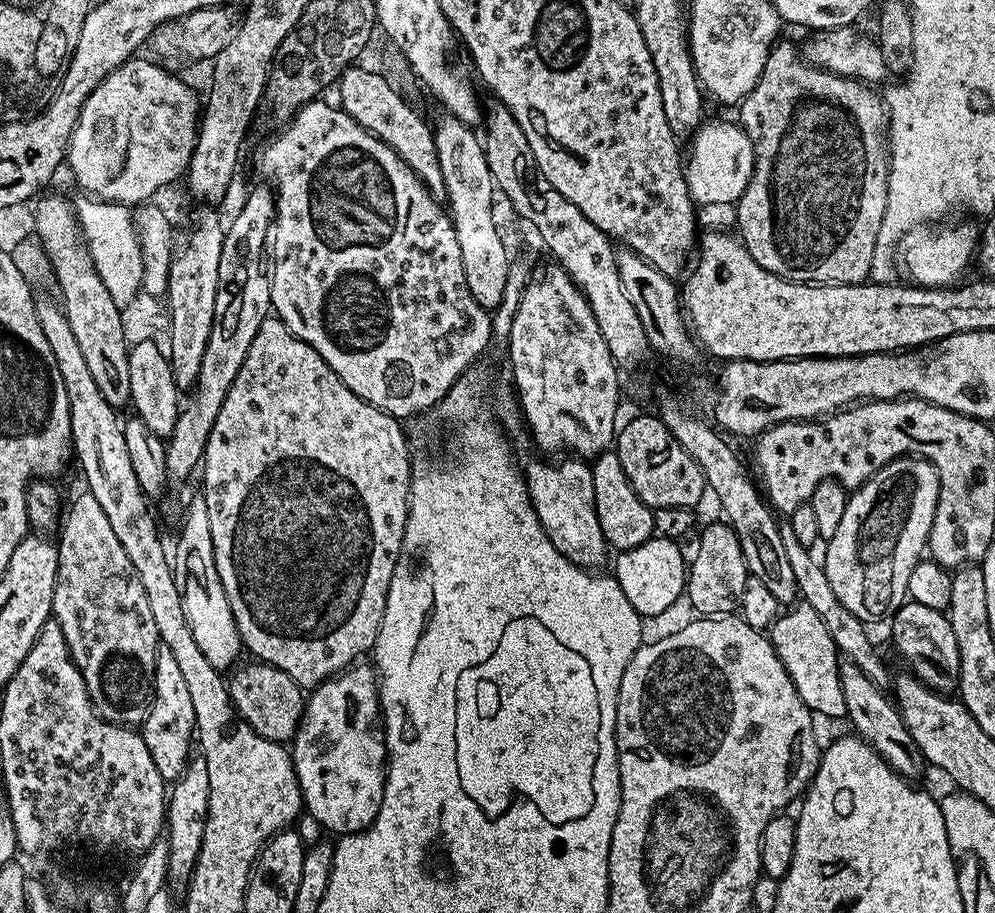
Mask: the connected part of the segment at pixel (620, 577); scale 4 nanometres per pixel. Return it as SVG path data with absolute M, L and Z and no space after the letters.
M653 536L642 546L632 547L630 551L615 555L613 575L622 587L626 598L641 617L658 616L670 609L679 597L680 599L683 597L686 590L688 564L680 547L677 541Z

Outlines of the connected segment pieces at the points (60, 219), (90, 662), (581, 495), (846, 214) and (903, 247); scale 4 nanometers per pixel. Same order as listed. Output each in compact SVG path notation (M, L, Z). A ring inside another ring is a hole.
M43 196L34 204L35 235L39 243L44 245L51 273L54 276L56 274L56 282L64 295L62 307L70 322L70 330L74 330L74 338L82 349L82 355L86 357L90 375L94 377L98 390L102 390L102 398L106 398L112 408L127 409L132 398L130 358L129 344L122 332L121 305L114 302L110 290L106 290L98 274L96 263L88 252L84 234L80 231L80 219L76 217L73 201L68 201L64 196Z
M81 494L73 504L71 501L58 534L56 553L58 574L52 599L52 616L62 626L72 661L86 682L86 690L97 714L112 724L143 725L152 706L156 655L162 647L160 635L158 626L154 626L150 602L146 602L146 590L142 590L142 582L138 582L138 574L130 558L126 558L126 550L122 550L122 542L118 542L97 499Z
M564 458L561 464L547 464L544 460L532 460L526 464L526 479L528 481L528 493L532 499L534 510L540 519L542 530L546 530L546 538L554 542L554 550L562 554L572 564L589 570L600 570L604 563L609 563L610 546L602 534L602 526L598 526L598 514L594 502L594 478L592 469L583 459Z
M777 43L768 55L760 81L750 90L746 99L740 101L738 111L739 123L752 143L754 167L752 178L746 190L736 201L736 224L740 227L739 239L748 253L767 272L772 272L784 280L792 280L795 284L862 284L869 279L872 271L872 259L878 242L878 230L882 226L882 218L886 214L886 194L888 193L888 141L885 136L888 127L886 105L879 95L872 92L867 83L850 80L847 76L835 76L824 68L815 68L804 59L801 49L792 44Z
M956 224L953 228L944 228L948 226L932 226L927 230L917 230L909 232L898 245L898 260L904 268L908 271L907 279L913 285L922 288L945 288L955 285L956 280L968 268L968 263L973 263L974 257L978 252L978 228L972 224Z

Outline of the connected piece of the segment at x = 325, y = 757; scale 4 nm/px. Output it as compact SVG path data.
M357 662L345 668L339 676L325 680L311 689L304 706L304 717L295 740L291 741L292 765L304 796L304 808L324 828L335 834L364 832L378 818L378 810L384 797L386 775L386 745L384 726L380 711L380 690L378 676L364 662Z

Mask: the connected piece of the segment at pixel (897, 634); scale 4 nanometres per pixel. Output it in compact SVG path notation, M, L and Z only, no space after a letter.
M906 602L891 617L892 640L896 643L896 652L904 659L909 673L920 679L927 688L941 694L952 694L957 691L959 682L958 645L951 630L947 615L938 609L915 602Z

